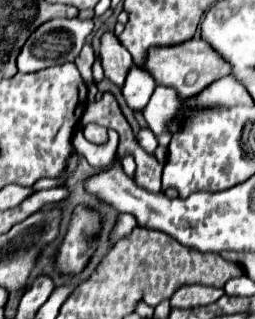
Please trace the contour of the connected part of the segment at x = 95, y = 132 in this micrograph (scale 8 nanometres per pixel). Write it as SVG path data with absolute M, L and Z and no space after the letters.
M86 125L86 127L84 127L84 137L86 137L90 143L96 143L96 145L108 141L106 127L96 127L96 125Z

